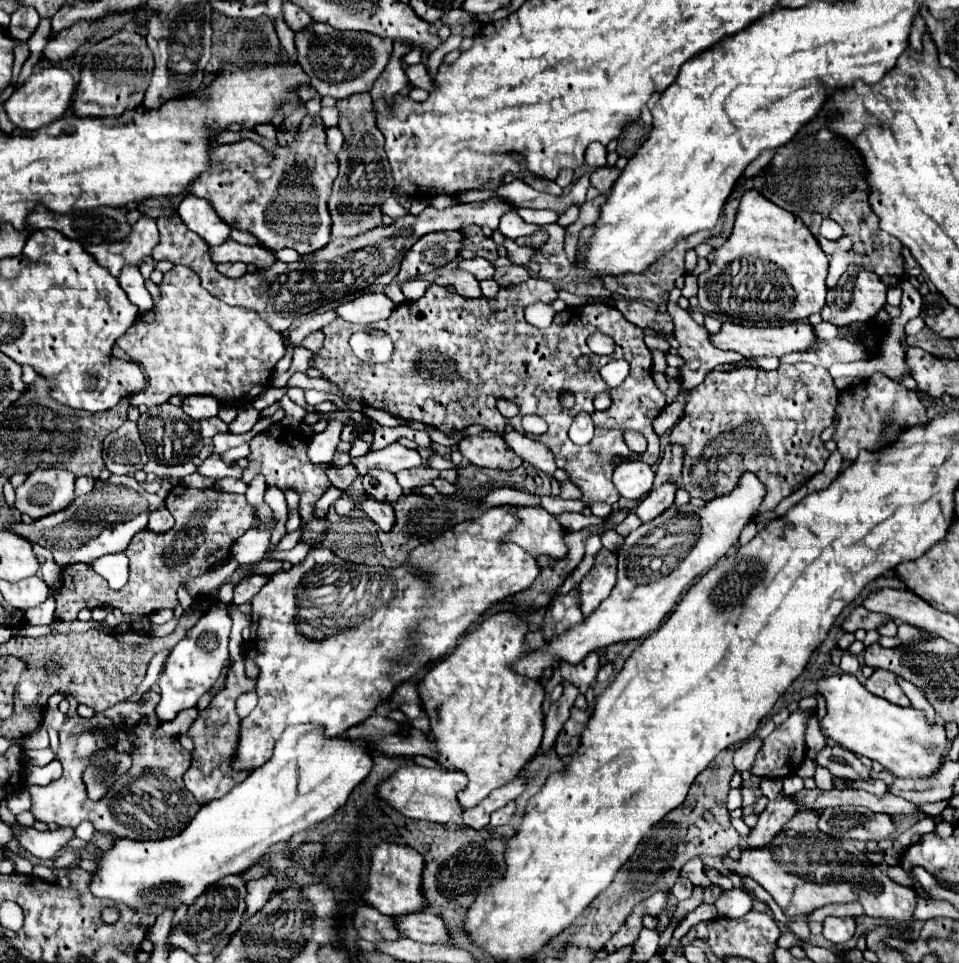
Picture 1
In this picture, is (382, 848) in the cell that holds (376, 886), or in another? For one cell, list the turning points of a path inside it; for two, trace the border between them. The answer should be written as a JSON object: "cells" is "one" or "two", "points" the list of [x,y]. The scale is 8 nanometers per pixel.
{"cells":"one","points":[[376,867]]}

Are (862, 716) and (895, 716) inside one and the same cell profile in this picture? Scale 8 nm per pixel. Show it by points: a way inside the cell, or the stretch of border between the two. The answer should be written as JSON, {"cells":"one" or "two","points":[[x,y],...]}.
{"cells":"one","points":[[878,718]]}

